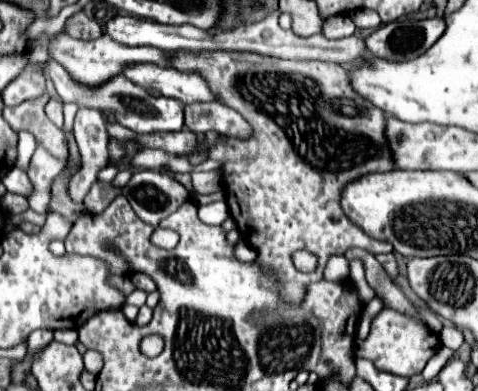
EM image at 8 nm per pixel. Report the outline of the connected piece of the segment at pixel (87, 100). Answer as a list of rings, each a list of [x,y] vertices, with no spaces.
[[[49,61],[43,65],[45,73],[53,81],[57,93],[65,103],[77,103],[81,107],[95,107],[95,109],[111,109],[117,117],[117,123],[135,131],[137,135],[147,135],[147,133],[175,133],[183,129],[183,105],[171,97],[151,97],[143,87],[131,83],[123,75],[113,77],[107,85],[101,85],[97,89],[87,89],[75,83],[69,73],[57,63]]]

